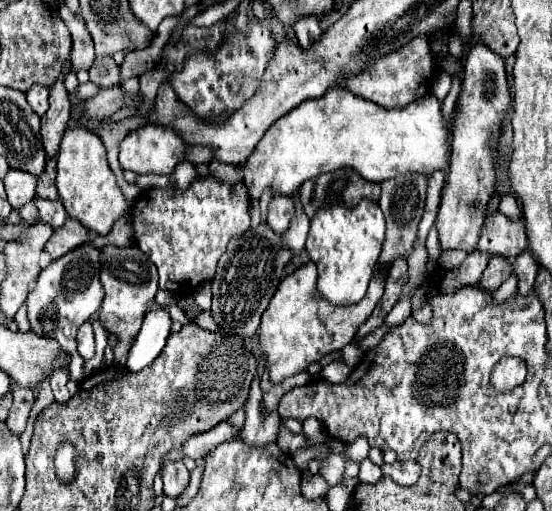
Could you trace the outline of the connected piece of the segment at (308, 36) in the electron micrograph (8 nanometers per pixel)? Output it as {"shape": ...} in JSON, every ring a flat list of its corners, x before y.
{"shape":[[302,16,298,18,298,22,294,24,294,32,296,32,296,38,298,38,298,44,302,48,308,48,320,34,320,26,318,26,318,18,316,16]]}

